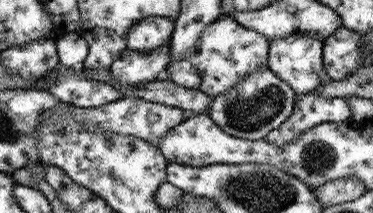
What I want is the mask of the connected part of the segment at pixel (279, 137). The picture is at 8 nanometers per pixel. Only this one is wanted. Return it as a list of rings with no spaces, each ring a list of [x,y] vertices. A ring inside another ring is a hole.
[[[308,94],[297,95],[296,104],[291,116],[280,128],[268,132],[264,138],[274,145],[284,145],[294,141],[309,128],[317,124],[344,122],[351,118],[349,104],[345,98],[323,98]]]

